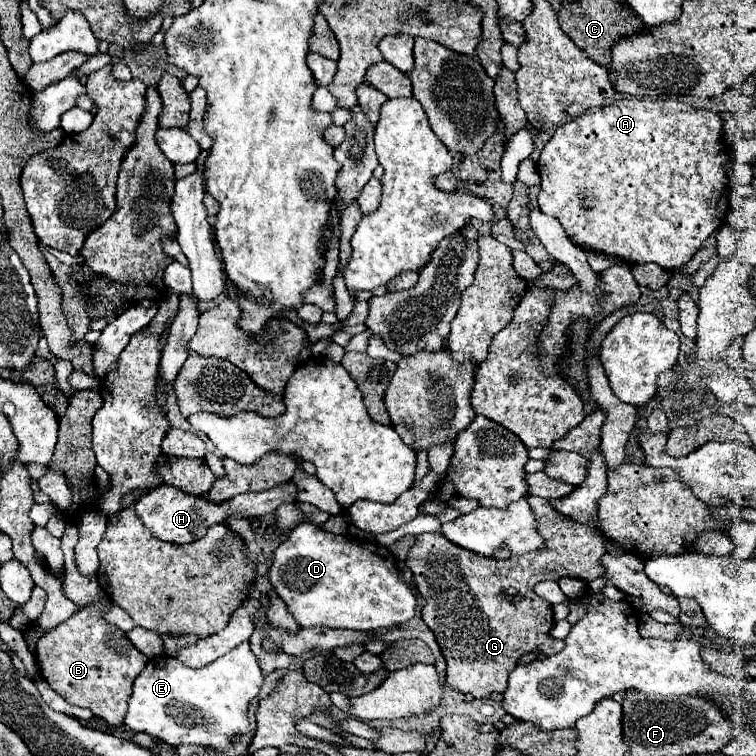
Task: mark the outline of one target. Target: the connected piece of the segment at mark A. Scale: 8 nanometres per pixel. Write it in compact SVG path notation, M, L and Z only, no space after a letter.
M625 98L625 100L615 100L605 108L599 108L597 112L583 114L563 126L559 126L553 134L553 138L543 146L541 158L537 162L537 172L541 176L541 190L537 196L539 210L557 218L567 234L567 238L579 246L581 250L593 250L593 252L603 252L607 256L615 256L619 260L627 260L627 264L647 264L653 262L665 270L675 270L685 266L693 254L701 248L701 244L725 222L727 212L729 212L729 196L727 196L727 186L731 184L731 178L727 176L725 168L735 166L735 156L731 146L727 144L727 132L725 132L725 122L721 116L713 110L703 110L703 108L693 108L685 102L677 100L637 100L637 98Z

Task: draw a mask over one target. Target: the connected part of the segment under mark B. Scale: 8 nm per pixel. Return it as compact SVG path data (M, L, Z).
M75 612L71 618L61 622L37 642L37 664L41 668L41 676L59 696L75 706L89 708L93 716L105 720L111 726L117 726L125 718L133 680L145 668L147 656L137 652L137 648L133 648L129 640L125 640L125 632L121 632L119 628L109 628L109 624L105 624L105 620L97 616L97 612Z

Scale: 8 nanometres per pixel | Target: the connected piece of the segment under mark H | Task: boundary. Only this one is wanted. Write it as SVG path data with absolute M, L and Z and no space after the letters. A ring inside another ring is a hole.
M161 484L161 488L155 488L153 492L147 492L139 498L139 502L135 504L135 512L157 538L171 544L191 544L195 540L201 540L209 526L221 524L229 508L221 508L221 504L209 504L199 496L191 496L175 486Z

